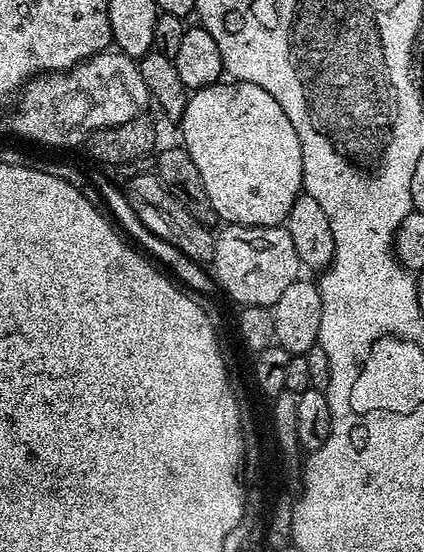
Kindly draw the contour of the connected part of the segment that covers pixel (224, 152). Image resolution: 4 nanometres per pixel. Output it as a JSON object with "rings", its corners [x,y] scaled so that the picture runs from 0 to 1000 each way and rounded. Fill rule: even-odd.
{"rings":[[[521,149],[483,159],[460,161],[446,172],[434,208],[420,219],[429,266],[458,286],[476,330],[486,330],[486,351],[495,351],[495,373],[505,373],[512,393],[538,406],[627,409],[667,408],[684,388],[684,373],[712,351],[712,264],[675,199],[618,163],[590,149]]]}

